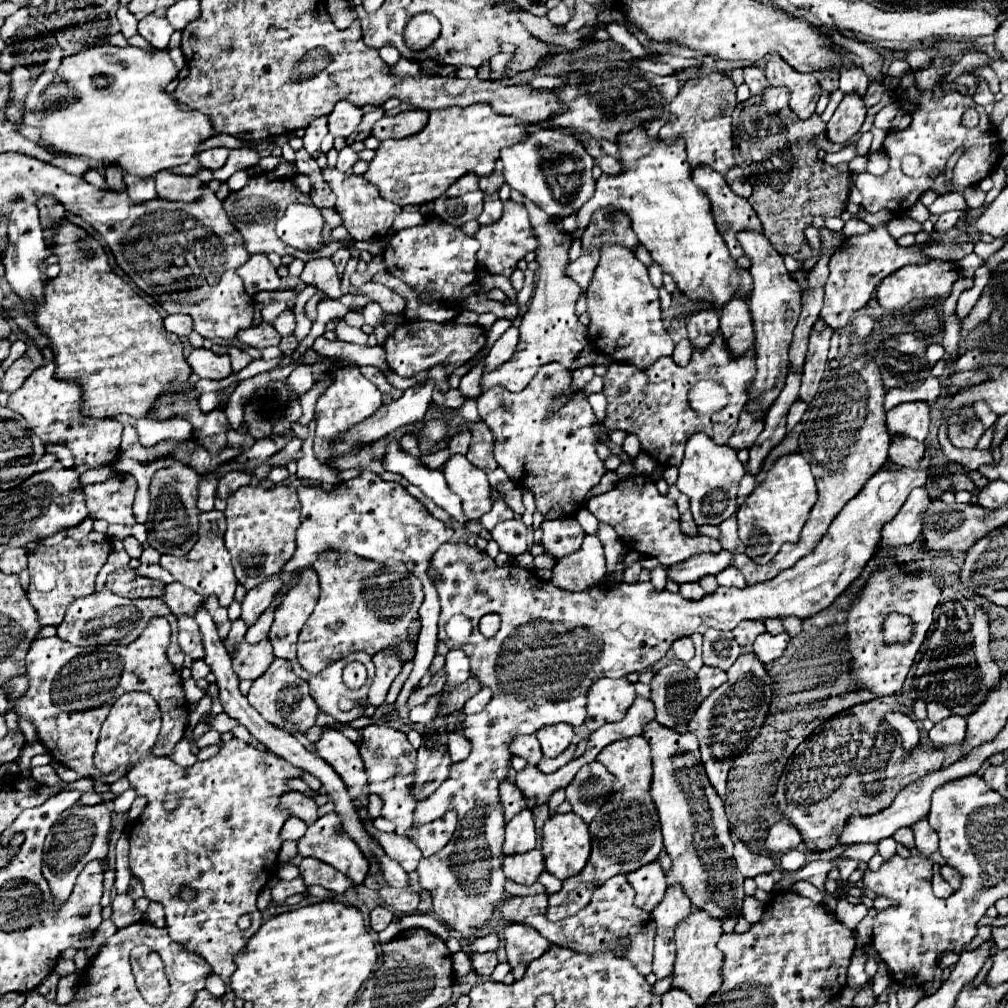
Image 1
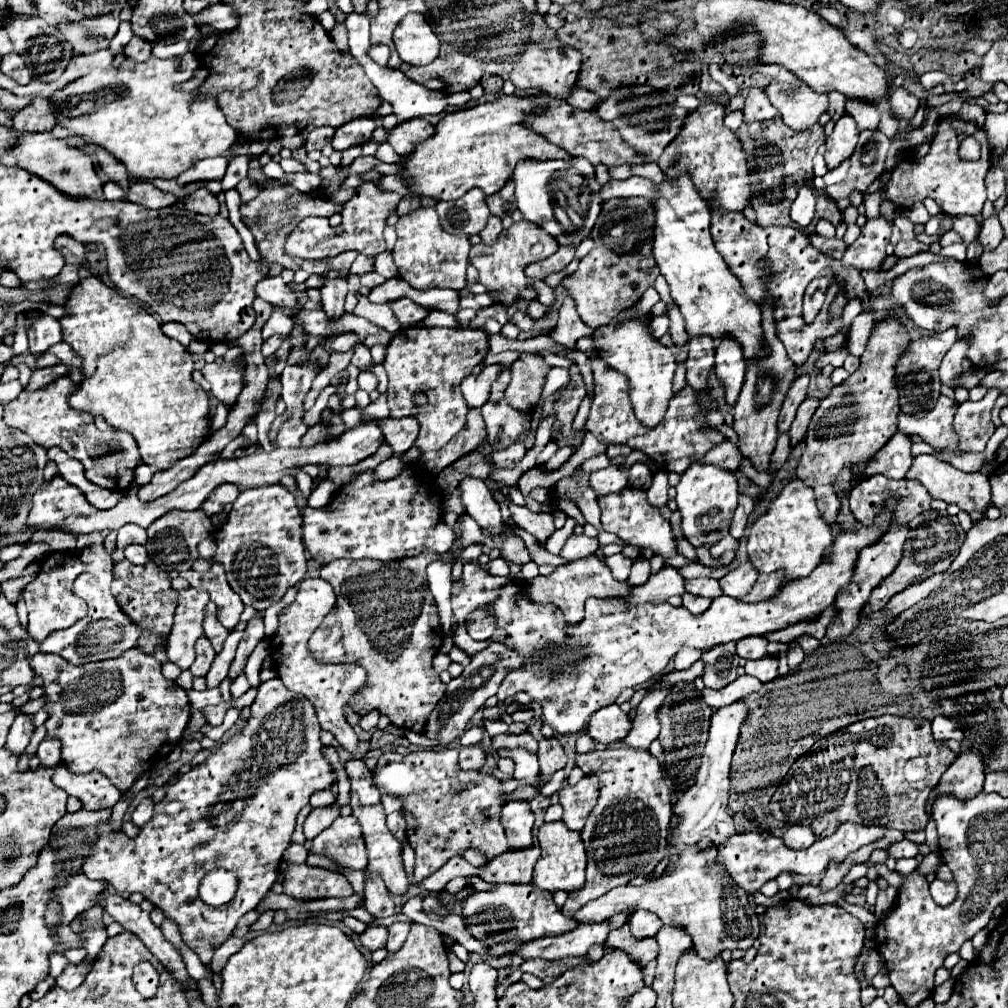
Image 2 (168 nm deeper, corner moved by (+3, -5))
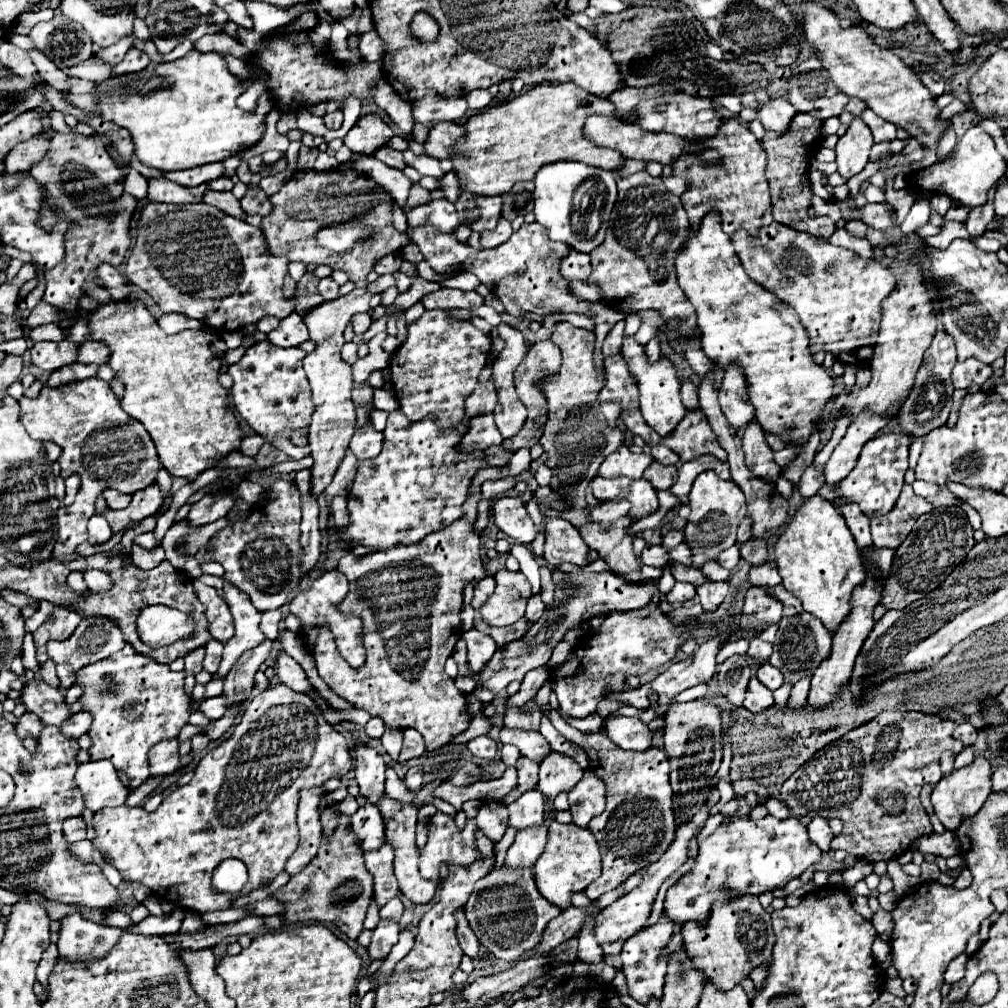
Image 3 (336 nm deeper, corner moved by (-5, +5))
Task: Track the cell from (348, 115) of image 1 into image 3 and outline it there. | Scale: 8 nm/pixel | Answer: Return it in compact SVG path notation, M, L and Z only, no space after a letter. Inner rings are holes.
M367 114L355 122L343 142L355 154L373 154L373 150L381 148L391 136L393 130L379 114Z

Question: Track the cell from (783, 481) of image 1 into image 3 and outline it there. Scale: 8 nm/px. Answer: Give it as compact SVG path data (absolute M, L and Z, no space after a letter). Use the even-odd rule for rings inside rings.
M817 494L809 496L783 526L779 540L773 544L773 558L783 578L785 590L801 600L805 612L819 618L829 632L835 632L839 622L845 620L845 616L849 614L849 598L853 586L865 580L865 568L861 566L861 550L857 550L857 544L853 542L853 536L849 534L849 528L845 526L845 520L837 512L837 508Z

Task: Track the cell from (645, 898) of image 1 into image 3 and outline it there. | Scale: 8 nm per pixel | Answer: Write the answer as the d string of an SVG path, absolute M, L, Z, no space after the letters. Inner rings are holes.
M661 914L659 920L653 924L653 926L647 926L647 928L641 928L637 930L631 938L625 940L621 952L619 952L619 958L623 962L623 972L627 976L627 988L629 988L629 994L645 1004L647 1000L651 1000L653 996L661 998L661 990L663 990L663 978L665 978L665 966L667 966L667 958L669 954L661 954L661 948L669 942L673 934L673 922L667 918L667 914Z

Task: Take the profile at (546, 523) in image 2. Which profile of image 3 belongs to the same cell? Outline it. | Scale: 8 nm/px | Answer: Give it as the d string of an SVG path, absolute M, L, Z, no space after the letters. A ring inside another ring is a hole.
M545 518L545 560L549 566L559 562L573 562L577 566L587 564L587 544L579 536L577 528L565 518Z

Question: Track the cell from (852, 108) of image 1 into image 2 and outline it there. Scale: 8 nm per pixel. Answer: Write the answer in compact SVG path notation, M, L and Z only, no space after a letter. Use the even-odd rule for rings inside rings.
M845 114L837 124L833 134L827 138L827 152L825 152L825 162L827 168L833 170L837 168L843 160L851 158L855 152L859 140L859 130L855 126L855 120L851 120L849 114Z

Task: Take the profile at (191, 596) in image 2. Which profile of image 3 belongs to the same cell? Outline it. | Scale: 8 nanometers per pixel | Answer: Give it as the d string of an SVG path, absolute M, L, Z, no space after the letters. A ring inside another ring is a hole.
M195 648L189 654L185 654L185 674L197 674L203 670L203 656L205 648Z

